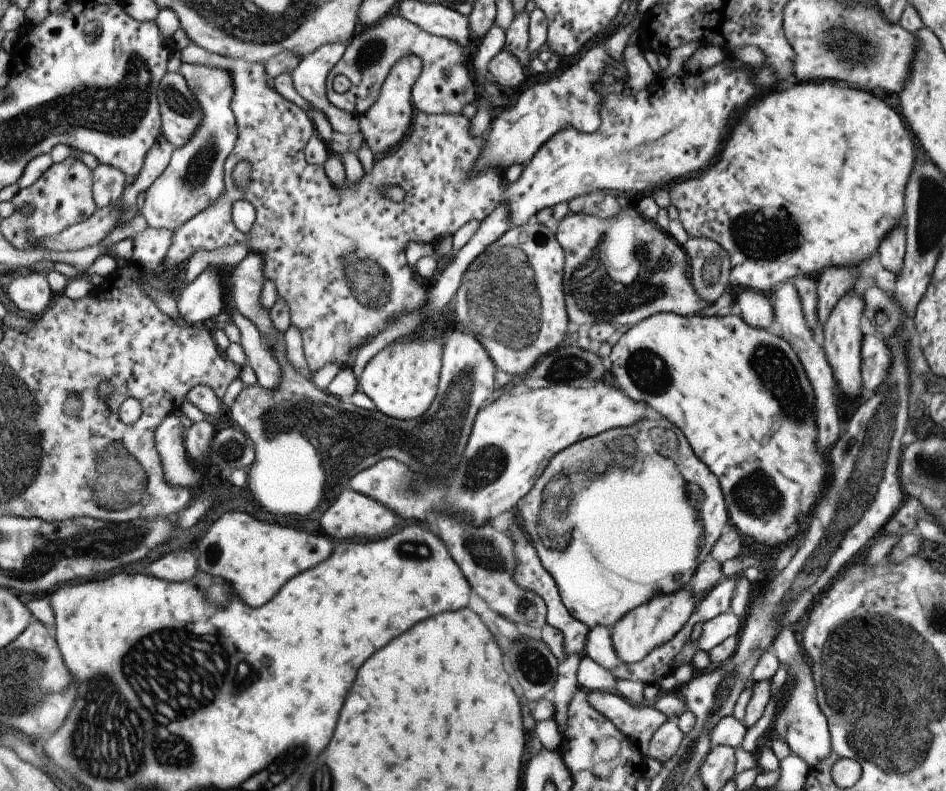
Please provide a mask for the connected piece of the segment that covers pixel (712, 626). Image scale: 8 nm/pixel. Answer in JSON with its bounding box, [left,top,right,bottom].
[675,612,741,668]

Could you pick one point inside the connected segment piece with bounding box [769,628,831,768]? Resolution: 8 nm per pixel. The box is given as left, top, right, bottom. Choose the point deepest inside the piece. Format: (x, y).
(799, 723)

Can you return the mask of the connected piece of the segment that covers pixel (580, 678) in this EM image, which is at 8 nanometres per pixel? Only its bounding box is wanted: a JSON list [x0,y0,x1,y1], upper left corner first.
[577,656,617,692]

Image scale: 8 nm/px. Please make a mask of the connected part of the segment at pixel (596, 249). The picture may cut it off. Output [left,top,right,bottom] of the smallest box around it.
[557,206,709,328]

